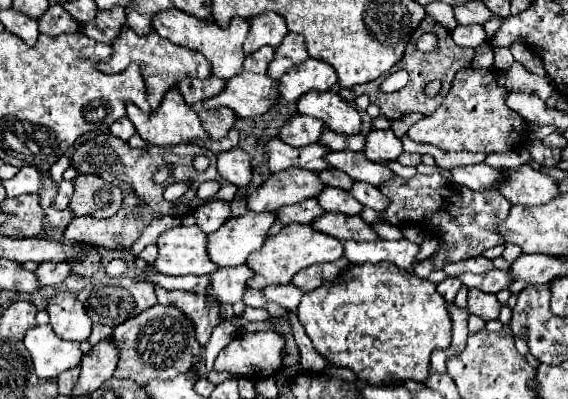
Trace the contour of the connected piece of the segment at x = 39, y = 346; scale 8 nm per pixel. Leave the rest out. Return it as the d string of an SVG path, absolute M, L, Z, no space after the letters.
M36 325L28 329L24 347L32 357L36 375L42 379L56 379L62 371L78 367L82 359L80 345L60 339L52 325Z

